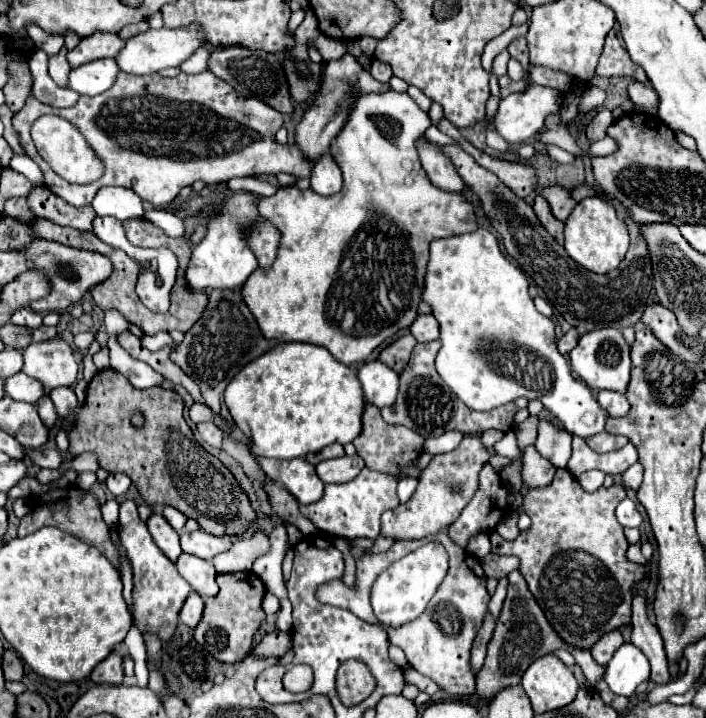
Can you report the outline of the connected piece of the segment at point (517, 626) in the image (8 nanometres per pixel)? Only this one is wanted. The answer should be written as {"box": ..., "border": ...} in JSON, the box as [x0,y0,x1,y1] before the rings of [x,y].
{"box":[476,581,604,701],"border":[[[508,581],[508,595],[502,607],[502,613],[496,621],[496,631],[488,643],[488,653],[486,653],[486,661],[482,671],[476,675],[476,695],[484,701],[490,701],[498,691],[518,685],[524,671],[528,669],[528,663],[536,661],[538,657],[552,653],[554,649],[564,647],[570,649],[570,653],[576,657],[576,663],[582,667],[586,679],[590,681],[590,685],[596,685],[598,681],[604,679],[604,667],[598,665],[590,651],[576,651],[574,647],[564,645],[564,641],[552,631],[550,623],[544,619],[544,613],[540,611],[536,599],[530,595],[530,589],[524,581]]]}

